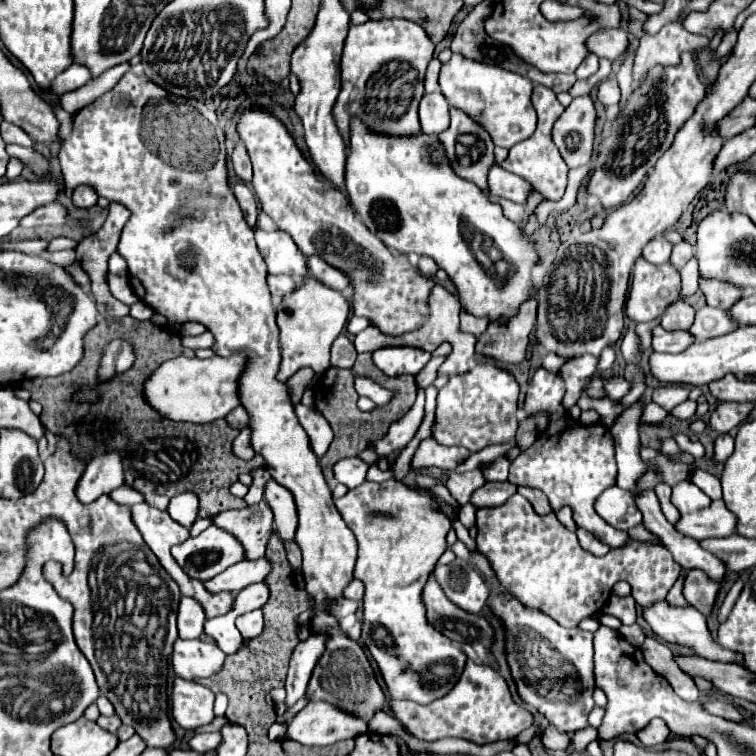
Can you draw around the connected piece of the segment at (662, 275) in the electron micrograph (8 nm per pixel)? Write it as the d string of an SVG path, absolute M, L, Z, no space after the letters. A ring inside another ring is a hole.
M639 257L635 261L625 313L635 323L653 321L679 297L679 291L681 277L671 263L653 265Z

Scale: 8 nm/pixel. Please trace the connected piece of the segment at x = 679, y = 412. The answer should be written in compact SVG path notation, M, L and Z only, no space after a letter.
M685 401L685 403L677 405L671 413L677 419L691 419L691 417L695 417L695 411L697 411L697 403L695 401Z

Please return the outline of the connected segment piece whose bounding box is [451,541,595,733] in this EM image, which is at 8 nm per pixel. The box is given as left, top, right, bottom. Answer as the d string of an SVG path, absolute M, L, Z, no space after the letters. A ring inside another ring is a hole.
M457 541L451 549L457 557L471 561L489 585L487 605L505 627L505 655L519 697L545 715L545 719L563 733L585 729L589 725L589 713L595 707L593 635L579 627L561 627L555 619L543 615L543 611L535 611L519 603L519 599L515 599L515 595L511 595L499 579L495 579L495 571L491 571L491 563L487 563L487 557L481 551L469 551L461 541Z

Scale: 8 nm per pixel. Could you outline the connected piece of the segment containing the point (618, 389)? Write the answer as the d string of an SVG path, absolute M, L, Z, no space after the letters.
M603 379L603 391L607 399L621 399L625 391L629 389L627 381L615 381L615 379Z

